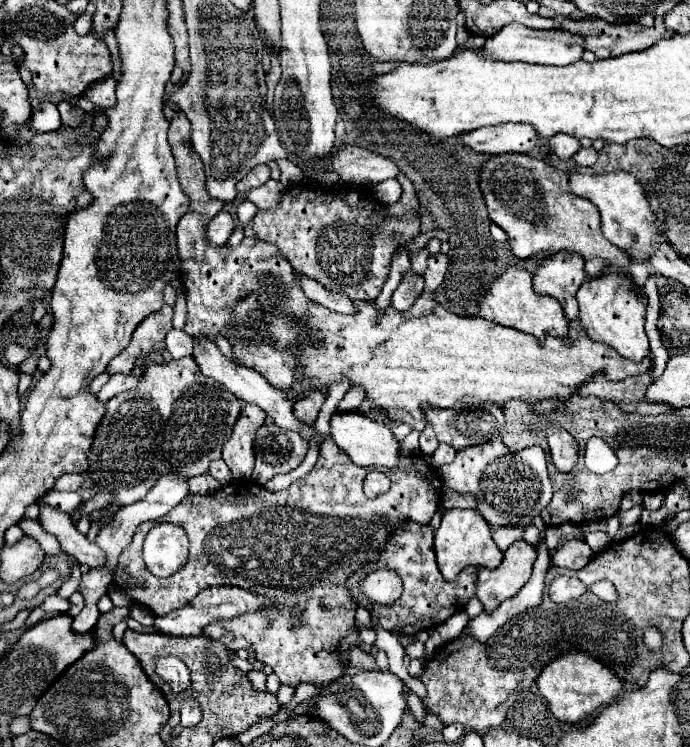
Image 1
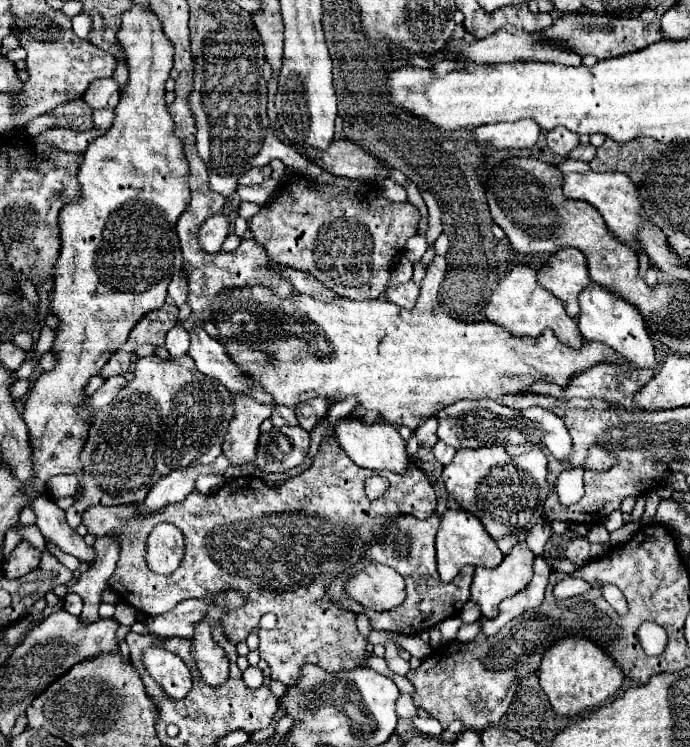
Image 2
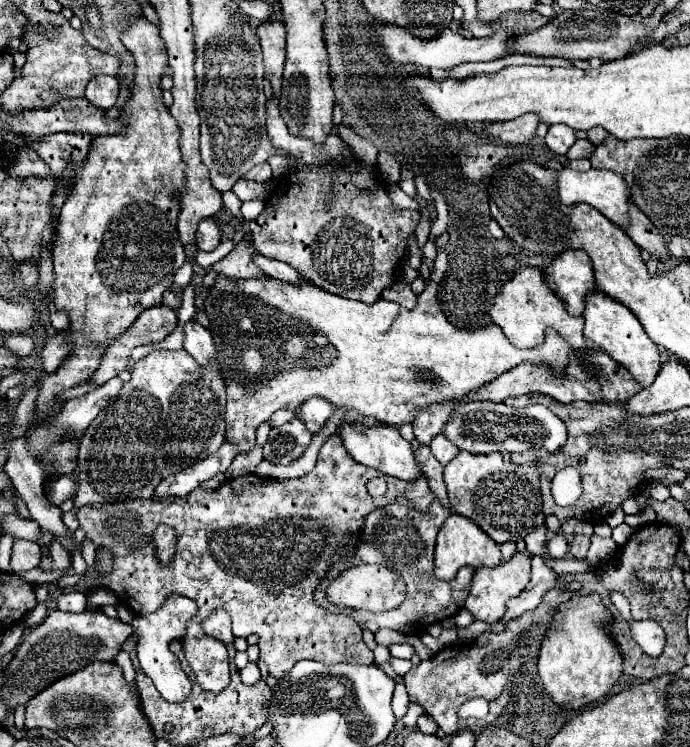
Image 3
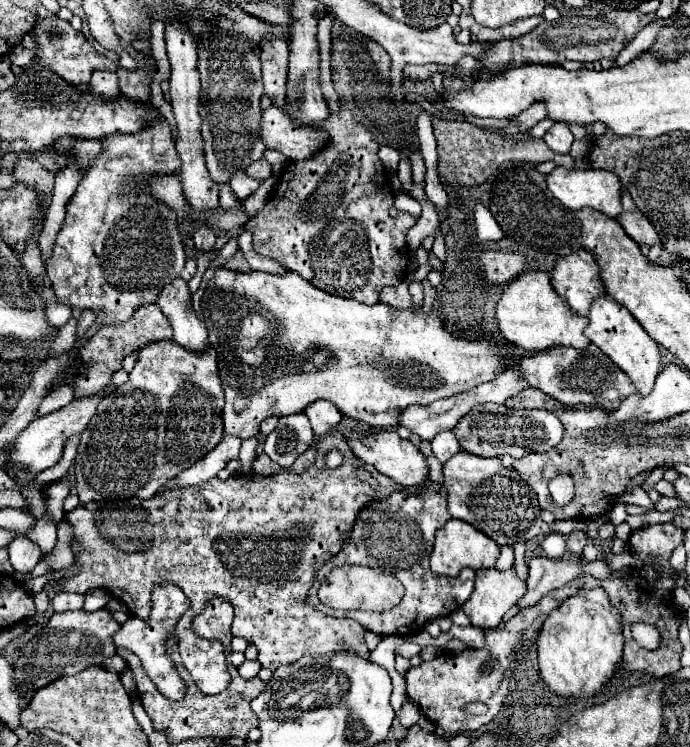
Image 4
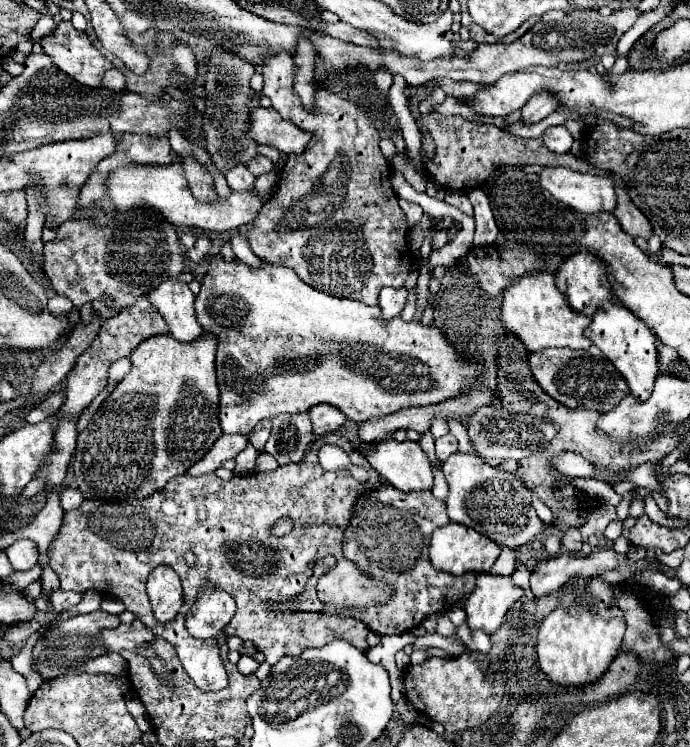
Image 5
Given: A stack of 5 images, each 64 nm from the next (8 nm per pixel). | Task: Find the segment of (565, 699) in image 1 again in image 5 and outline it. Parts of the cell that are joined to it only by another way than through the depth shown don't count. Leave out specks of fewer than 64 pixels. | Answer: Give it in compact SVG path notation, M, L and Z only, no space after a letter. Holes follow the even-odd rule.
M574 578L562 588L560 606L550 612L538 630L538 662L550 682L564 688L582 688L600 680L610 662L618 656L626 622L622 610L614 604L612 586L602 578Z

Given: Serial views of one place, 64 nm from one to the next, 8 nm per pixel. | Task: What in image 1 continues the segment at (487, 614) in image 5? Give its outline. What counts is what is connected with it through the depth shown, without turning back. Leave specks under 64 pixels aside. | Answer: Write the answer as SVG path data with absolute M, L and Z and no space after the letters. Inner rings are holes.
M516 540L504 552L504 560L498 568L478 570L476 596L484 604L486 612L496 610L502 604L502 600L508 600L518 594L518 590L530 580L534 560L536 548L526 540Z

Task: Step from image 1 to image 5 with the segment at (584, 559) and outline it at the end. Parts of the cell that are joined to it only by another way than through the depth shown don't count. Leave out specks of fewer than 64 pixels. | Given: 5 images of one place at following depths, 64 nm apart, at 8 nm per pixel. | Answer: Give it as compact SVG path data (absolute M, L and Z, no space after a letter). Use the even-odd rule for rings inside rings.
M570 528L562 534L562 548L566 552L578 552L582 548L582 542L584 542L584 538L580 536L578 528Z

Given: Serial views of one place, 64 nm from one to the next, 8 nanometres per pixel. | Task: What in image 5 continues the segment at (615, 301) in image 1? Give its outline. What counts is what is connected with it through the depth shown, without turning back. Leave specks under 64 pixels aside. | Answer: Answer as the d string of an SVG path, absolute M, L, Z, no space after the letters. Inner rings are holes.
M620 302L604 304L592 316L590 326L586 328L586 336L602 350L602 354L620 370L630 386L630 394L636 396L638 402L648 400L654 388L654 380L658 376L658 352L656 352L656 336L648 332L648 326L636 318L628 308Z

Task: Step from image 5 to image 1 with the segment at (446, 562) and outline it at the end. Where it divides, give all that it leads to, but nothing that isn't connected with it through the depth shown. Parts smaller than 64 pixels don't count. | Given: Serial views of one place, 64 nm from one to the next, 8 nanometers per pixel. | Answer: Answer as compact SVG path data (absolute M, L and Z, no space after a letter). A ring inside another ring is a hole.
M446 510L446 514L442 516L442 524L434 534L434 550L444 580L454 580L466 566L498 568L498 564L502 562L502 552L492 540L488 522L476 510Z

